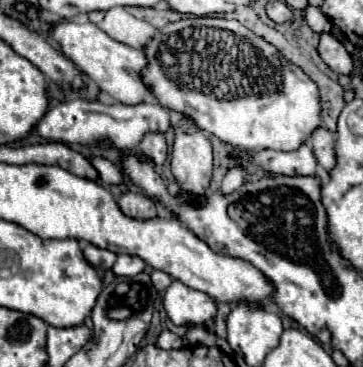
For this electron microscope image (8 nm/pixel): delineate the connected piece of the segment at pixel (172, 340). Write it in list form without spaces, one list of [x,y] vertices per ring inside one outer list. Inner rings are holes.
[[[163,330],[157,338],[157,348],[161,348],[161,350],[171,350],[171,348],[181,348],[181,346],[183,346],[181,338],[169,330]]]

